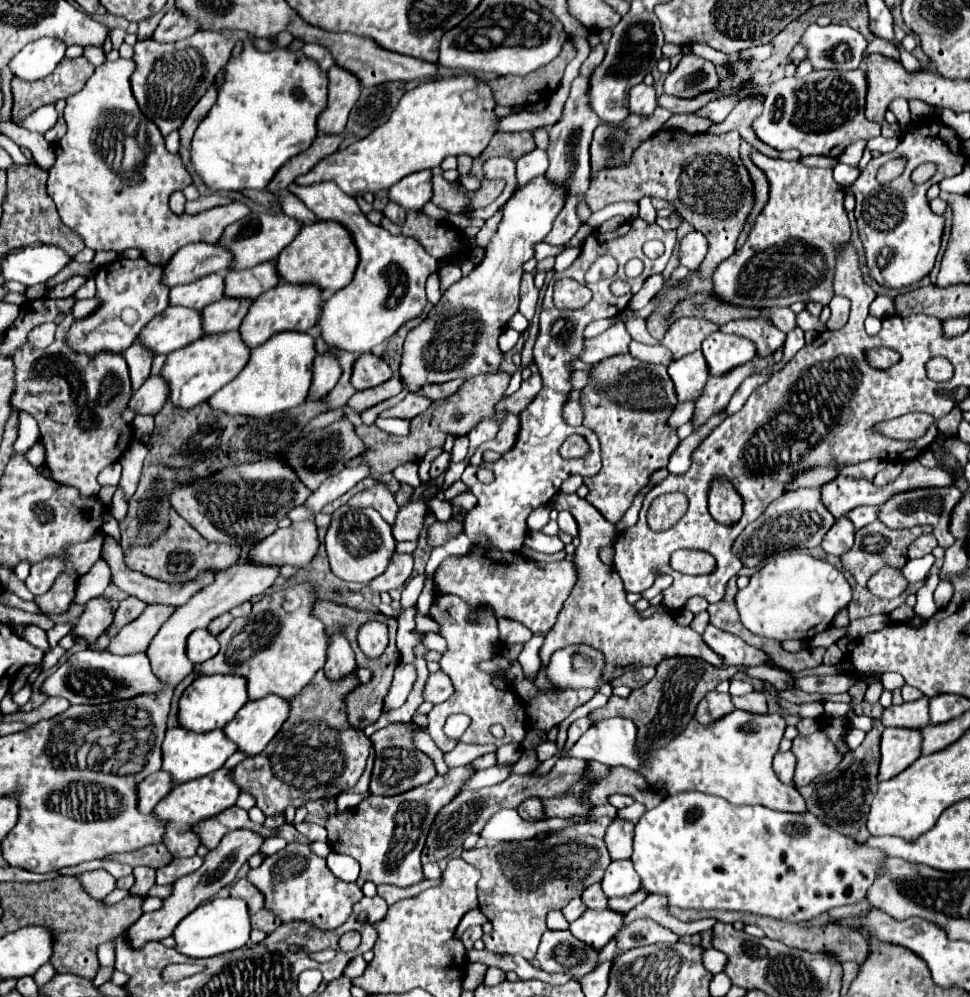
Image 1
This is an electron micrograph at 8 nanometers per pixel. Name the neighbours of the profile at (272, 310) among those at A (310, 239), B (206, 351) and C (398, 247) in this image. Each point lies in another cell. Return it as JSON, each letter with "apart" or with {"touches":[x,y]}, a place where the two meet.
{"A":{"touches":[303,283]},"B":{"touches":[243,339]},"C":{"touches":[320,312]}}

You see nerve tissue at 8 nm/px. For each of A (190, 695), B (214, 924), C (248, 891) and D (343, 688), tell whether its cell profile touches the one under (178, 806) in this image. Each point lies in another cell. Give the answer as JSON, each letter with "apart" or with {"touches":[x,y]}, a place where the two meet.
{"A":"apart","B":"apart","C":"apart","D":{"touches":[235,781]}}

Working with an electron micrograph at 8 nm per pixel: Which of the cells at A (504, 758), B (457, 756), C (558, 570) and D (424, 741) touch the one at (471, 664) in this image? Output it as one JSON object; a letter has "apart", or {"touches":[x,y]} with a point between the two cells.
{"A":{"touches":[511,742]},"B":{"touches":[471,743]},"C":{"touches":[459,597]},"D":{"touches":[433,740]}}

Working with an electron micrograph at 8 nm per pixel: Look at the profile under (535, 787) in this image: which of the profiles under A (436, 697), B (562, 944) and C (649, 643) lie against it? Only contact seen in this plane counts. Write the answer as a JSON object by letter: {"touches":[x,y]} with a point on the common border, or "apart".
{"A":"apart","B":"apart","C":"apart"}

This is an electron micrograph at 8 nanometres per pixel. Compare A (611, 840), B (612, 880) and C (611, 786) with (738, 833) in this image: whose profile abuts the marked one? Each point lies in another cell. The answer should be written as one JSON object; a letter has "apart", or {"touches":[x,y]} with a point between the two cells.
{"A":{"touches":[632,841]},"B":{"touches":[636,872]},"C":{"touches":[657,804]}}

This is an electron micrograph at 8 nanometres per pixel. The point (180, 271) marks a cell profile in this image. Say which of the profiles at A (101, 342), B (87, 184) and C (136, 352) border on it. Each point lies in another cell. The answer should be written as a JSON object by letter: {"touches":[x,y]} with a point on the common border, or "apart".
{"A":{"touches":[164,280]},"B":{"touches":[186,245]},"C":"apart"}

